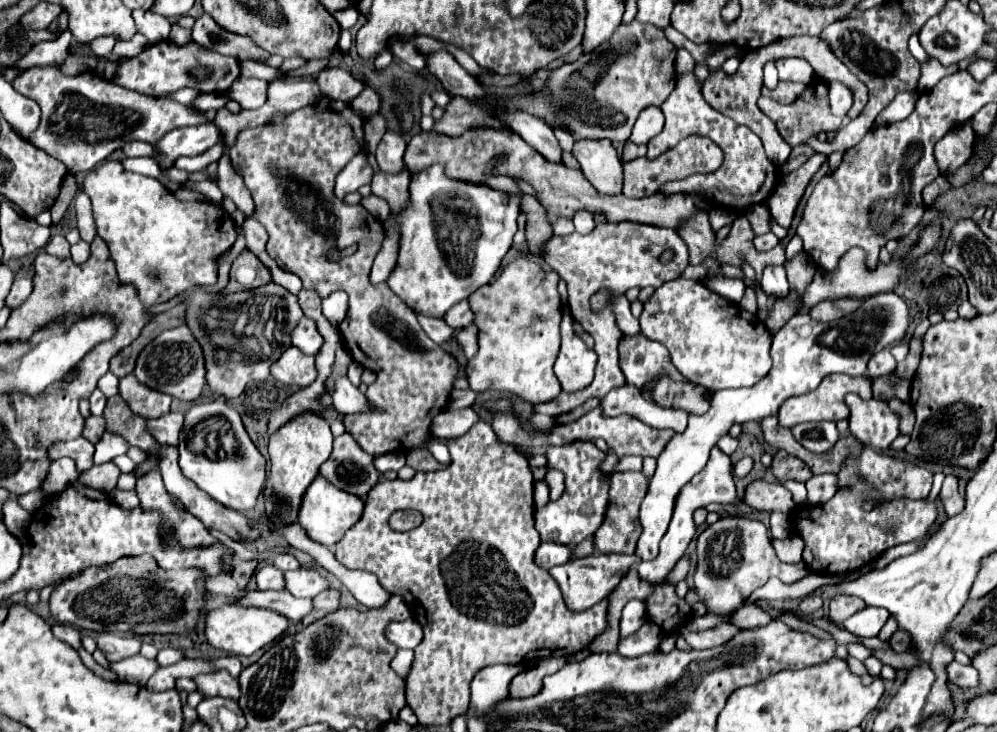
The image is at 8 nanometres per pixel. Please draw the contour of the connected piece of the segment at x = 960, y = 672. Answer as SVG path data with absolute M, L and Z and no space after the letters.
M952 661L946 665L946 673L948 673L948 681L958 687L978 687L980 683L978 671L972 665L960 665Z

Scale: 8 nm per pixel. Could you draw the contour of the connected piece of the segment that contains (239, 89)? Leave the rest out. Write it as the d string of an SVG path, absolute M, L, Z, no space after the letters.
M239 77L227 93L231 99L242 105L242 109L258 109L268 99L268 81Z

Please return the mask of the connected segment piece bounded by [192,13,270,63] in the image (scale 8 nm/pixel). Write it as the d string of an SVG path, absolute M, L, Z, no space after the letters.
M206 13L192 27L192 39L200 45L206 45L208 49L214 49L222 55L230 55L238 61L264 63L270 57L270 53L258 43L254 43L250 37L226 31Z

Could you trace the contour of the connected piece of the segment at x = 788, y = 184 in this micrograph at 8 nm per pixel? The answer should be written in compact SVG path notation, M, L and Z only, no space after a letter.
M816 153L808 159L806 165L802 165L800 169L788 173L782 177L782 181L778 181L776 191L772 193L772 203L770 211L774 215L774 219L782 225L782 227L790 227L794 211L796 211L796 203L800 201L800 197L804 195L806 185L810 183L812 175L818 171L818 167L826 161L826 155Z

